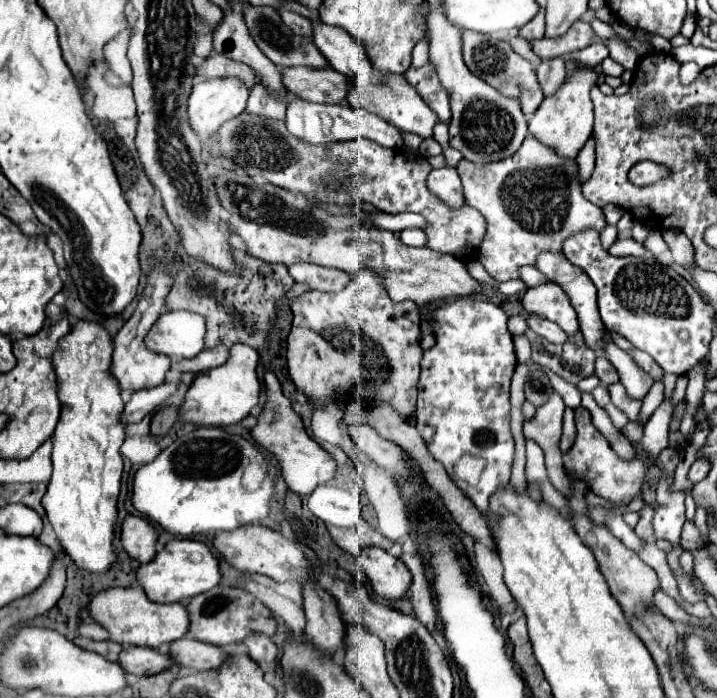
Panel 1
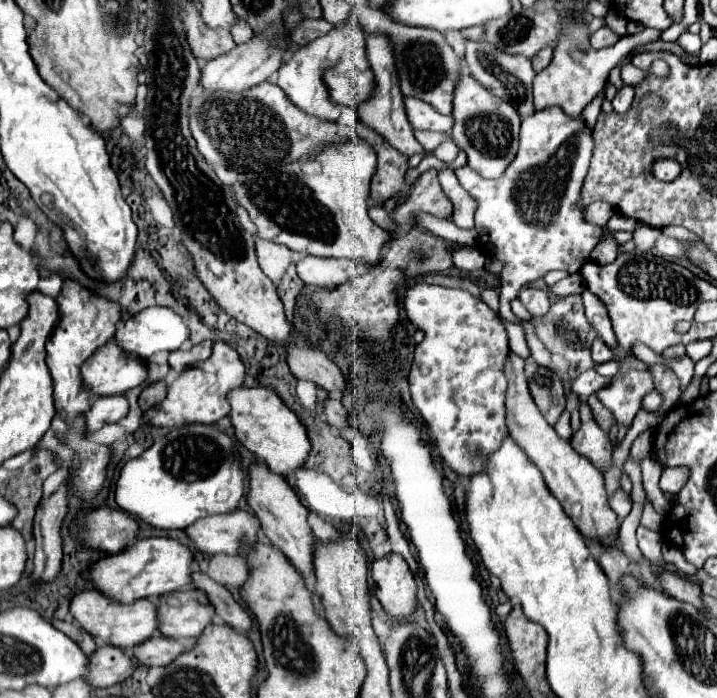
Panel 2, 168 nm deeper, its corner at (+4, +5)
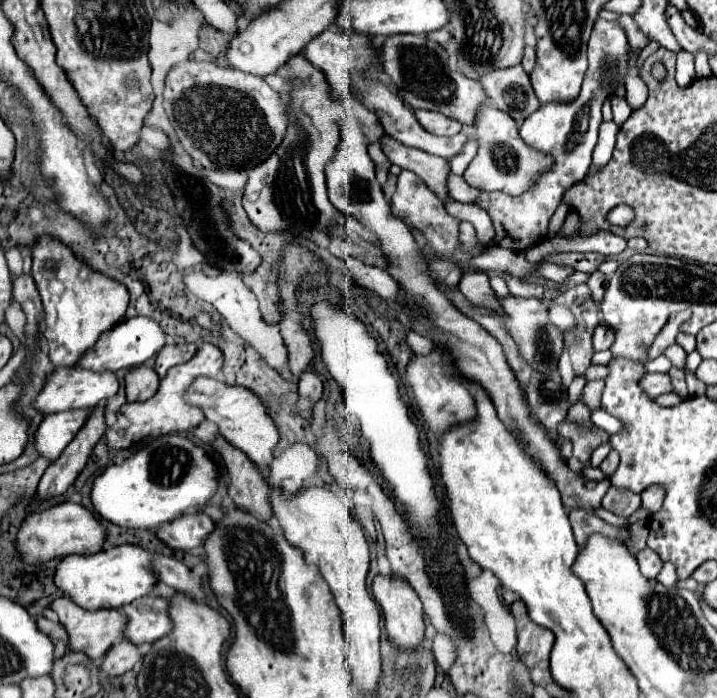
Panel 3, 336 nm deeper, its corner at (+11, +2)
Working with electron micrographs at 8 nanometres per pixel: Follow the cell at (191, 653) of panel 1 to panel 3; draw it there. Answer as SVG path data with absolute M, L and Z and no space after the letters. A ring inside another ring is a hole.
M123 639L121 643L115 643L105 661L101 663L101 673L105 675L123 675L127 671L131 671L139 661L143 659L139 647L135 643L131 643L129 639Z

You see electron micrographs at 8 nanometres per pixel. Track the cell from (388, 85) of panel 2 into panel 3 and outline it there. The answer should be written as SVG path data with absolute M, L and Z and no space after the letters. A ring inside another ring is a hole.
M383 135L379 139L379 143L381 143L381 149L391 163L399 165L401 169L413 171L417 177L421 177L427 183L427 187L439 199L445 199L445 195L447 195L445 181L447 181L447 173L449 173L449 161L447 159L429 155L421 149L405 147L403 143L389 139L389 135Z

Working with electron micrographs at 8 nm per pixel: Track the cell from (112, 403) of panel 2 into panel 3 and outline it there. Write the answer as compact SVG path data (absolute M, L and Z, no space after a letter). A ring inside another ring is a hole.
M73 409L45 415L43 423L35 433L37 451L43 457L55 461L63 453L63 449L71 443L71 439L79 433L79 429L85 425L89 413L91 409Z

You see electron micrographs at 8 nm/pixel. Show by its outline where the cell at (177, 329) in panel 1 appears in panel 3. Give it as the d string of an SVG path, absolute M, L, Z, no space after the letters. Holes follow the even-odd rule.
M133 317L133 319L123 319L117 323L113 329L109 329L101 339L95 343L93 349L89 349L79 365L85 369L93 371L119 371L119 369L131 369L143 365L147 359L151 359L161 347L165 345L165 331L161 325L149 317Z

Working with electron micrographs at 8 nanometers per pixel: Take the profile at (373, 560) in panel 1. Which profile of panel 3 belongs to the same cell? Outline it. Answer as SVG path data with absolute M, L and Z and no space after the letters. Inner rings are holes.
M377 575L377 577L373 579L371 591L373 591L375 601L381 605L383 619L385 619L385 629L387 629L391 641L395 643L395 647L399 647L401 651L411 651L413 647L417 647L417 645L421 643L421 639L423 639L425 623L423 623L421 599L419 599L417 593L413 591L413 587L411 587L403 577L393 575L393 579L389 579L389 577Z

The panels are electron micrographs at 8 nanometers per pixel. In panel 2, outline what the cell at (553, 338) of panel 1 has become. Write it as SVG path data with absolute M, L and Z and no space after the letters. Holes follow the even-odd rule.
M528 286L528 288L520 290L518 298L528 308L528 312L532 316L546 316L548 310L550 310L550 294L548 294L548 290Z

